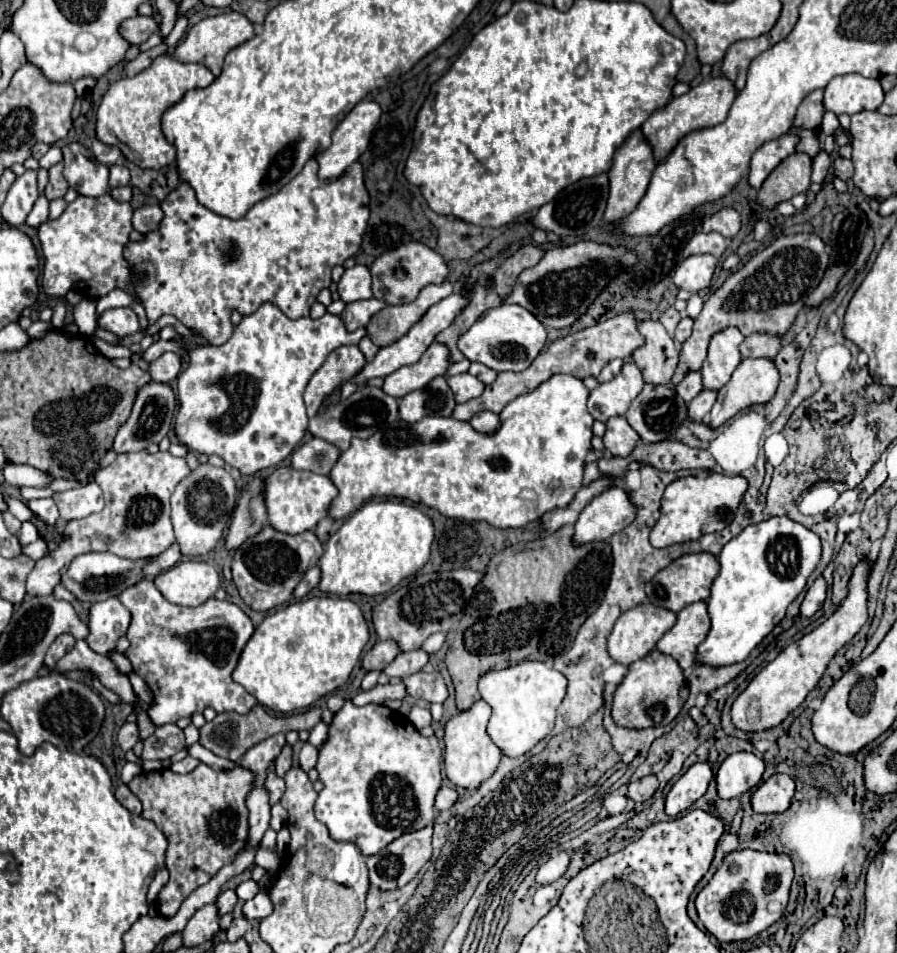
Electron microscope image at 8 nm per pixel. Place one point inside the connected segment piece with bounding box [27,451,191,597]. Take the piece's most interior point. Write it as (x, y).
(134, 524)

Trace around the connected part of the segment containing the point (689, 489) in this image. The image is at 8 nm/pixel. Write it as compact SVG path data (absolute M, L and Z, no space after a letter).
M709 473L707 477L681 477L667 485L663 499L661 499L661 517L657 519L655 527L651 529L649 541L653 547L663 549L675 543L695 541L705 533L715 533L725 529L735 515L737 505L747 489L747 481L743 477L729 477L719 473Z

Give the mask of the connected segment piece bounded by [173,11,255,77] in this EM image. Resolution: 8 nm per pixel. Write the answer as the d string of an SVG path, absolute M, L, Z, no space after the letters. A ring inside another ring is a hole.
M231 11L231 13L221 13L217 17L207 17L207 19L199 21L197 25L193 25L187 31L185 39L175 47L173 59L181 61L181 63L201 63L201 65L205 65L217 77L221 73L221 65L223 65L225 55L233 47L249 41L253 35L255 35L253 23L245 15L241 15L241 13Z

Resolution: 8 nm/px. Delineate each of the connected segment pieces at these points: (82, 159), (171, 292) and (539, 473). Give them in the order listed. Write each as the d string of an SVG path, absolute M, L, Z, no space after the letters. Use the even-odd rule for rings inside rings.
M69 143L63 149L65 161L65 179L81 195L99 197L109 193L109 169L95 161L91 151L81 143Z
M311 159L281 191L255 203L247 215L237 221L221 217L199 205L195 191L185 181L179 183L179 187L173 189L159 207L163 209L159 229L145 233L141 241L129 241L125 245L123 255L131 267L135 297L145 307L149 323L155 323L161 315L171 313L209 344L223 345L229 339L229 333L233 333L229 319L233 311L249 315L261 303L271 301L291 319L309 315L319 291L331 285L333 265L343 265L345 259L353 257L361 247L361 237L369 219L369 193L365 193L361 163L353 163L341 177L325 185L317 179L317 163ZM137 273L147 279L139 281Z
M553 375L549 381L541 383L535 391L517 397L515 401L511 401L503 411L501 411L501 427L491 433L477 433L469 423L465 421L457 421L453 417L423 417L417 423L405 423L405 421L397 421L391 429L383 429L383 431L375 431L369 439L353 439L349 449L343 451L337 459L337 463L333 465L329 477L333 481L333 485L339 489L339 495L331 501L327 515L331 519L345 519L349 517L353 511L357 511L367 499L371 497L401 497L401 499L409 499L413 503L425 503L427 507L433 507L437 511L441 511L447 517L455 517L455 519L465 519L465 521L487 521L497 529L509 529L509 527L525 527L527 523L539 519L543 513L559 509L569 505L569 501L575 497L575 493L581 489L581 481L583 481L583 465L585 465L585 455L591 449L591 427L593 427L593 417L587 411L587 397L589 397L589 389L583 385L581 379L571 377L571 375Z

